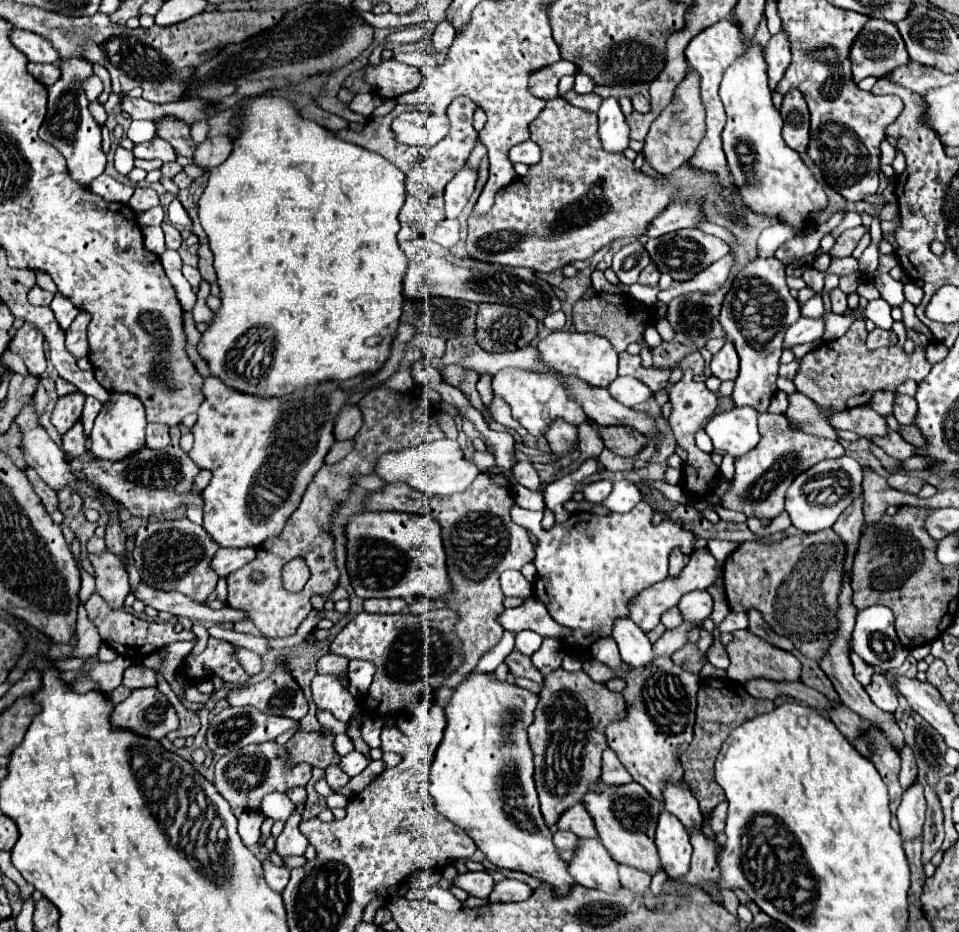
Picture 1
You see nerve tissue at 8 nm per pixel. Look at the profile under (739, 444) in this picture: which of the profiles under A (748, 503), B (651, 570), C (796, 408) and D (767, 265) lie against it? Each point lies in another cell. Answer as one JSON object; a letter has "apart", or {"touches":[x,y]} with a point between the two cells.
{"A":{"touches":[757,443]},"B":"apart","C":"apart","D":{"touches":[747,405]}}

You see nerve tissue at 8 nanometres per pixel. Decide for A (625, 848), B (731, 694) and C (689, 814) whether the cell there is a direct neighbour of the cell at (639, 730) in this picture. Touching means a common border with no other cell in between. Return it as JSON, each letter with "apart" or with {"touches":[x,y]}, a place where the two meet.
{"A":{"touches":[648,791]},"B":{"touches":[693,732]},"C":{"touches":[665,787]}}

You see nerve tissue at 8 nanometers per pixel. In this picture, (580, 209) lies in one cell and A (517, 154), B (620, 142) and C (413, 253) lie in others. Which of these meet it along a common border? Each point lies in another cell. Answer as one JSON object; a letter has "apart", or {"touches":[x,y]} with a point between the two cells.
{"A":{"touches":[539,151]},"B":{"touches":[600,140]},"C":{"touches":[502,264]}}

